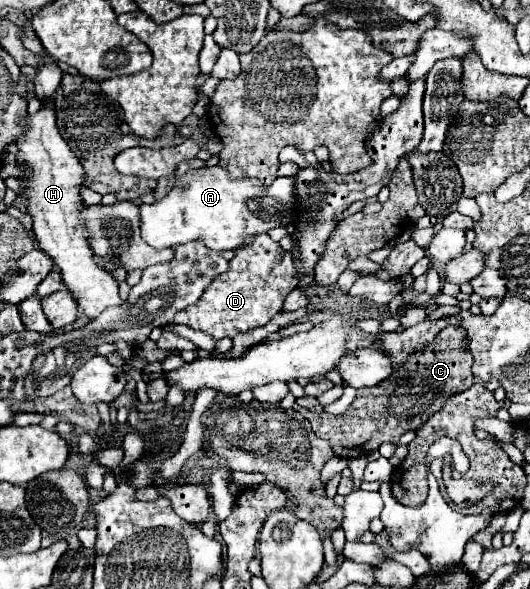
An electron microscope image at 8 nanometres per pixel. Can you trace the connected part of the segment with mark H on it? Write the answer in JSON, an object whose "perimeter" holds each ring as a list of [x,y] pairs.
{"perimeter":[[[52,101],[40,107],[40,111],[32,117],[24,117],[24,125],[28,127],[28,133],[22,135],[18,143],[18,163],[26,163],[32,171],[26,177],[20,177],[20,181],[26,187],[26,193],[22,195],[22,201],[28,207],[28,213],[34,221],[34,235],[42,251],[46,251],[56,267],[62,273],[64,285],[74,295],[78,309],[84,317],[90,321],[96,319],[104,309],[122,305],[122,299],[118,295],[118,281],[106,271],[100,269],[94,263],[94,253],[90,251],[86,231],[82,225],[82,219],[78,215],[80,207],[84,205],[78,187],[84,183],[84,171],[74,155],[74,151],[64,143],[54,117]]]}

